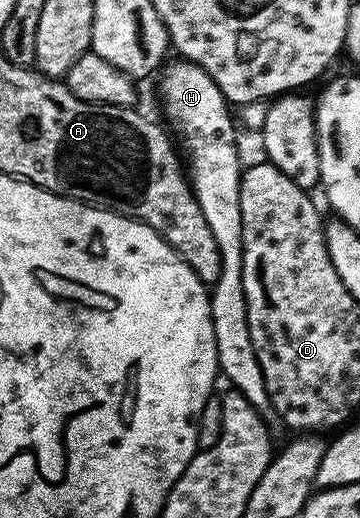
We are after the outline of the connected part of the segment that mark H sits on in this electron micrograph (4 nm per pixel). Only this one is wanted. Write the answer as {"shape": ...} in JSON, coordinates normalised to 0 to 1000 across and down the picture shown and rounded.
{"shape":[[[511,114],[489,116],[472,116],[444,135],[447,187],[514,278],[508,303],[519,313],[519,342],[531,351],[536,380],[553,392],[553,407],[564,407],[564,423],[575,423],[575,438],[608,477],[611,531],[586,554],[581,579],[606,714],[708,786],[714,799],[733,809],[750,842],[775,851],[797,836],[797,822],[742,763],[739,736],[697,662],[694,627],[686,624],[683,566],[675,562],[675,415],[664,407],[675,317],[658,297],[658,249],[636,220],[642,203],[625,193],[619,176],[608,176],[597,153],[586,153],[558,125]]]}

